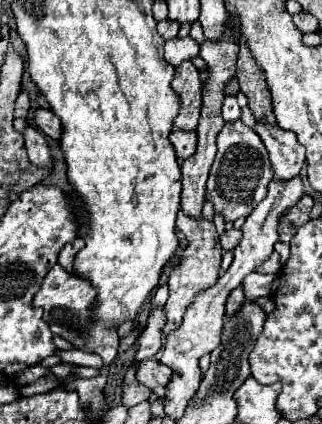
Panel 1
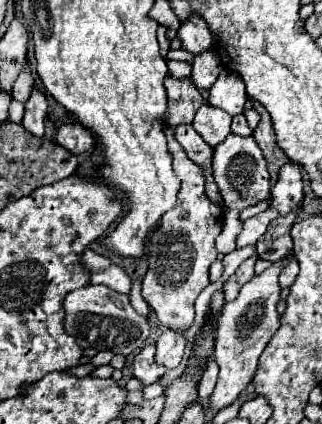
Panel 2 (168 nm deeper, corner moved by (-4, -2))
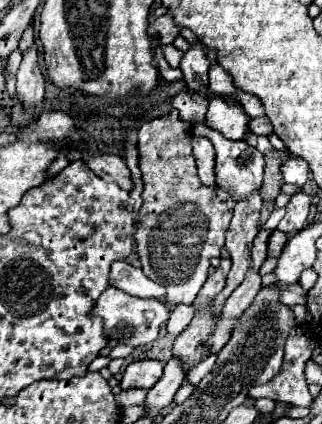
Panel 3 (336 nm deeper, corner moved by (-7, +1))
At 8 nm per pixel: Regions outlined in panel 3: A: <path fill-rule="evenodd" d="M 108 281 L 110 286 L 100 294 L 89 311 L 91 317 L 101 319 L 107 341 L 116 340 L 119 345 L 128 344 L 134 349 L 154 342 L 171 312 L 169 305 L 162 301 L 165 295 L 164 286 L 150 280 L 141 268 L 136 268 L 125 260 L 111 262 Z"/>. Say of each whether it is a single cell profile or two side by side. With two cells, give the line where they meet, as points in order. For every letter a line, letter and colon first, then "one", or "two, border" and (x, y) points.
A: two, border (110, 286), (112, 285), (138, 297), (155, 297), (161, 300)

